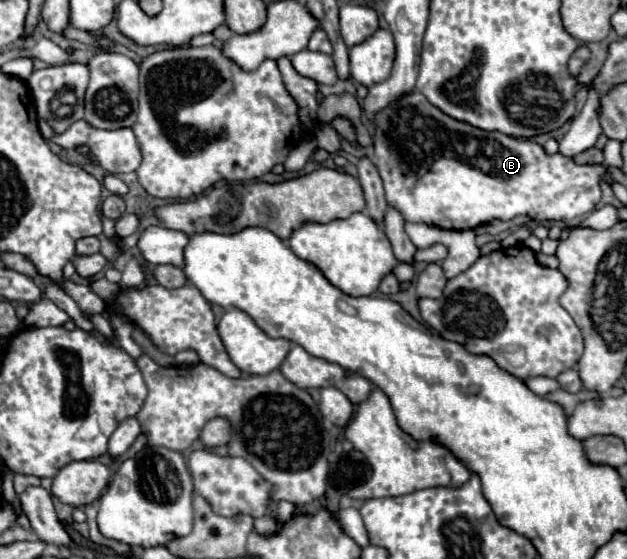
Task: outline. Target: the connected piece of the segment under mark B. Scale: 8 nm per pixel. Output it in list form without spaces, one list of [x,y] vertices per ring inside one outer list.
[[[420,91],[404,93],[372,119],[374,163],[386,189],[388,207],[394,207],[410,223],[436,225],[440,229],[476,229],[492,219],[510,221],[518,215],[530,215],[538,223],[574,219],[590,213],[600,201],[600,177],[604,165],[576,165],[560,153],[546,155],[530,139],[512,139],[498,131],[482,131],[468,123],[456,121],[434,107]]]

